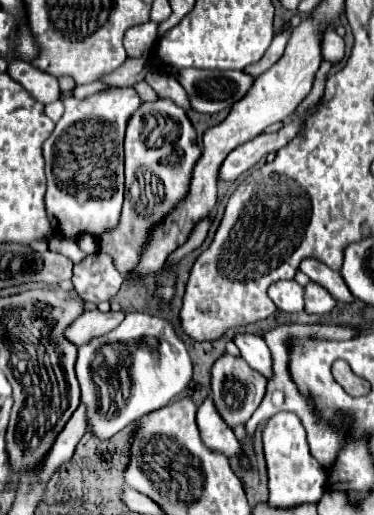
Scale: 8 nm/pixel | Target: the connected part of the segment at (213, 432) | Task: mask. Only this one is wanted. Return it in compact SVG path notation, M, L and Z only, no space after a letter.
M209 398L197 410L197 426L201 432L201 440L203 440L203 444L207 444L209 450L221 452L227 458L235 458L239 462L241 470L245 470L245 472L251 470L251 462L245 456L245 452L241 452L233 430L227 428L227 424L221 420L221 416L217 414L217 410Z

